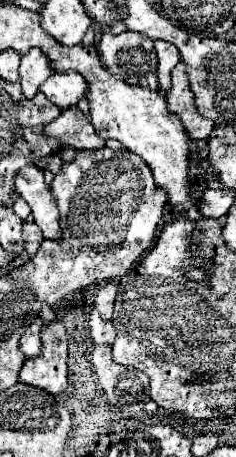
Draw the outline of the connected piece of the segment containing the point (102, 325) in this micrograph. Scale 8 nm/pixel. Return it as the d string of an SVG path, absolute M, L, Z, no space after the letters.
M94 307L91 309L91 315L89 315L89 329L91 338L96 345L105 343L111 345L115 341L116 329L113 327L113 323L111 321L103 321Z

